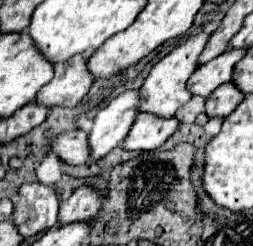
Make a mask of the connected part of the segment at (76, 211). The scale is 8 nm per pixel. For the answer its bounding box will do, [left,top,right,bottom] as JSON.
[58,186,104,226]

